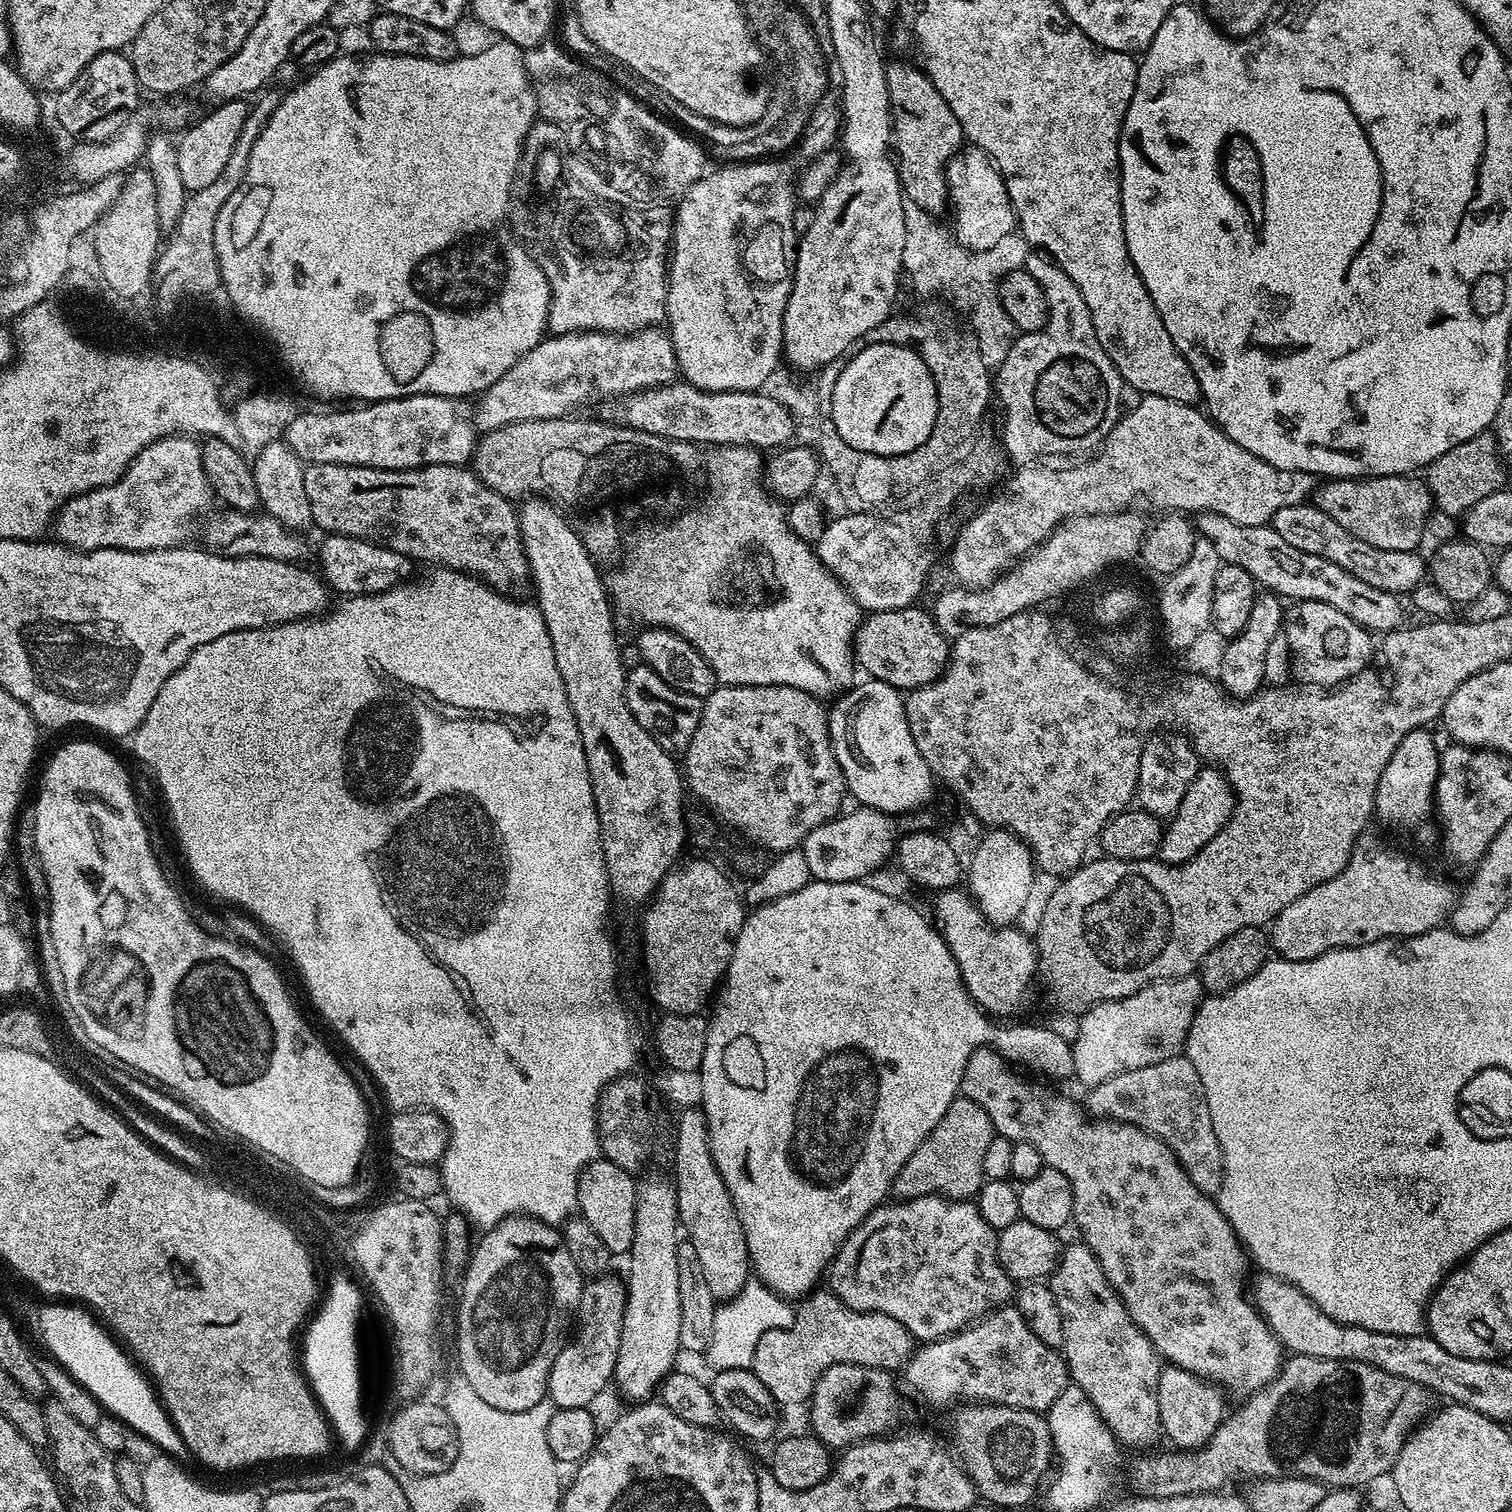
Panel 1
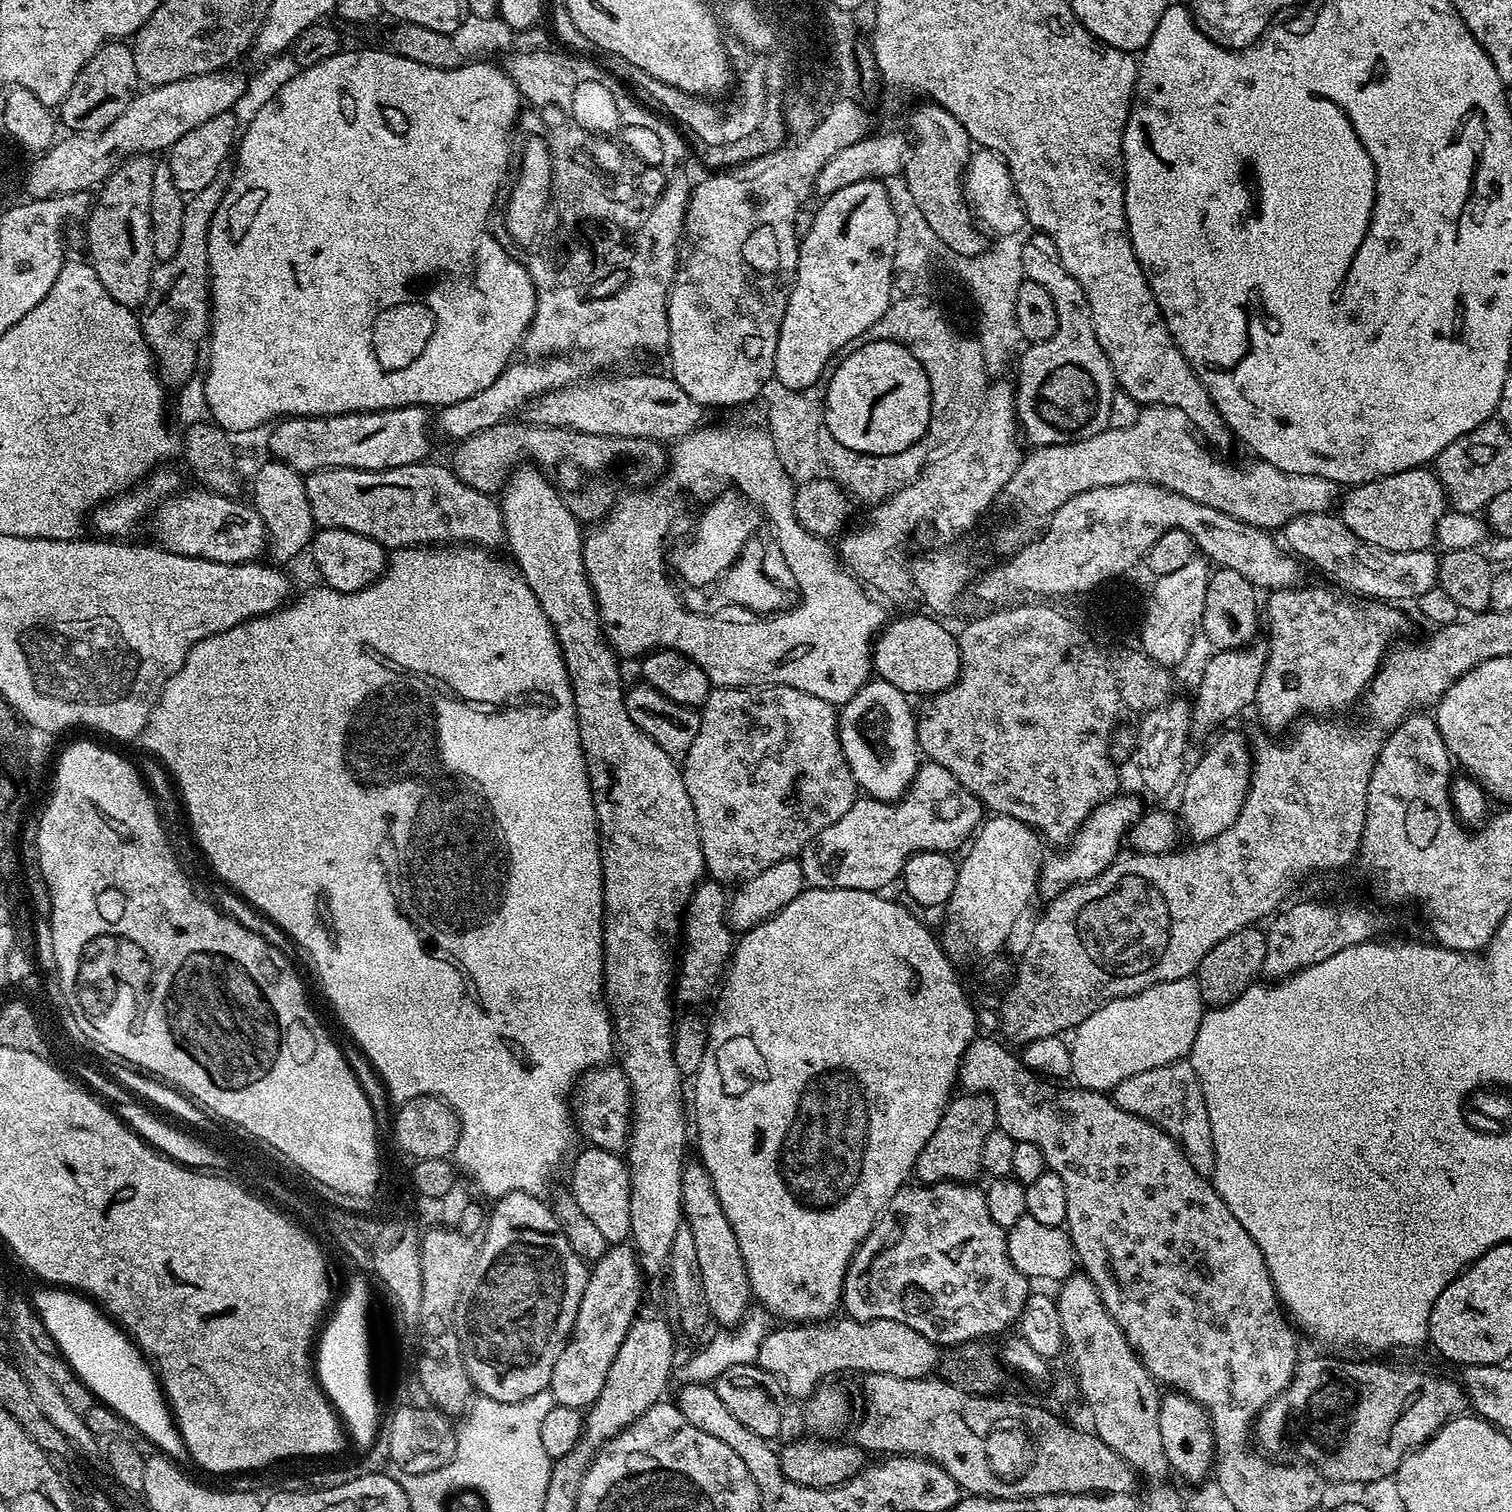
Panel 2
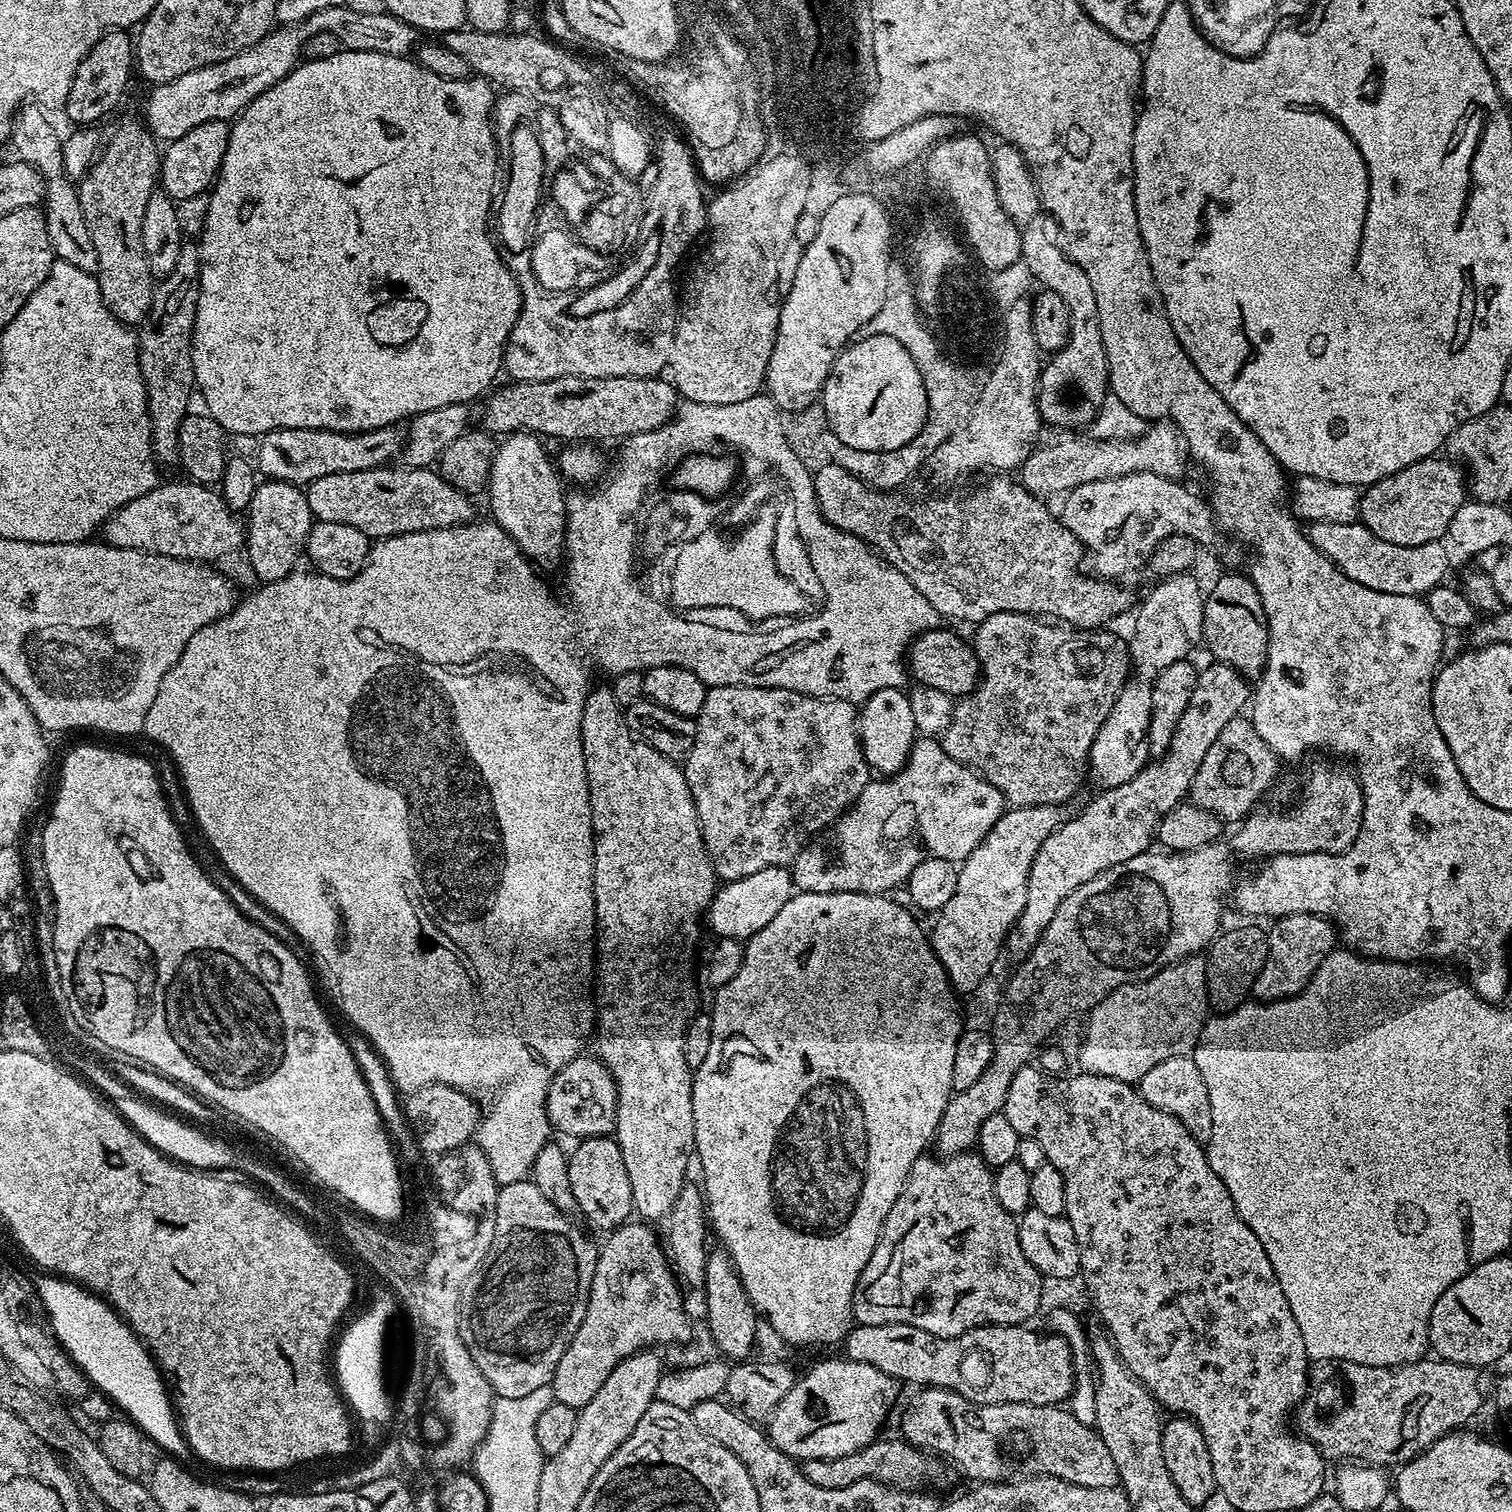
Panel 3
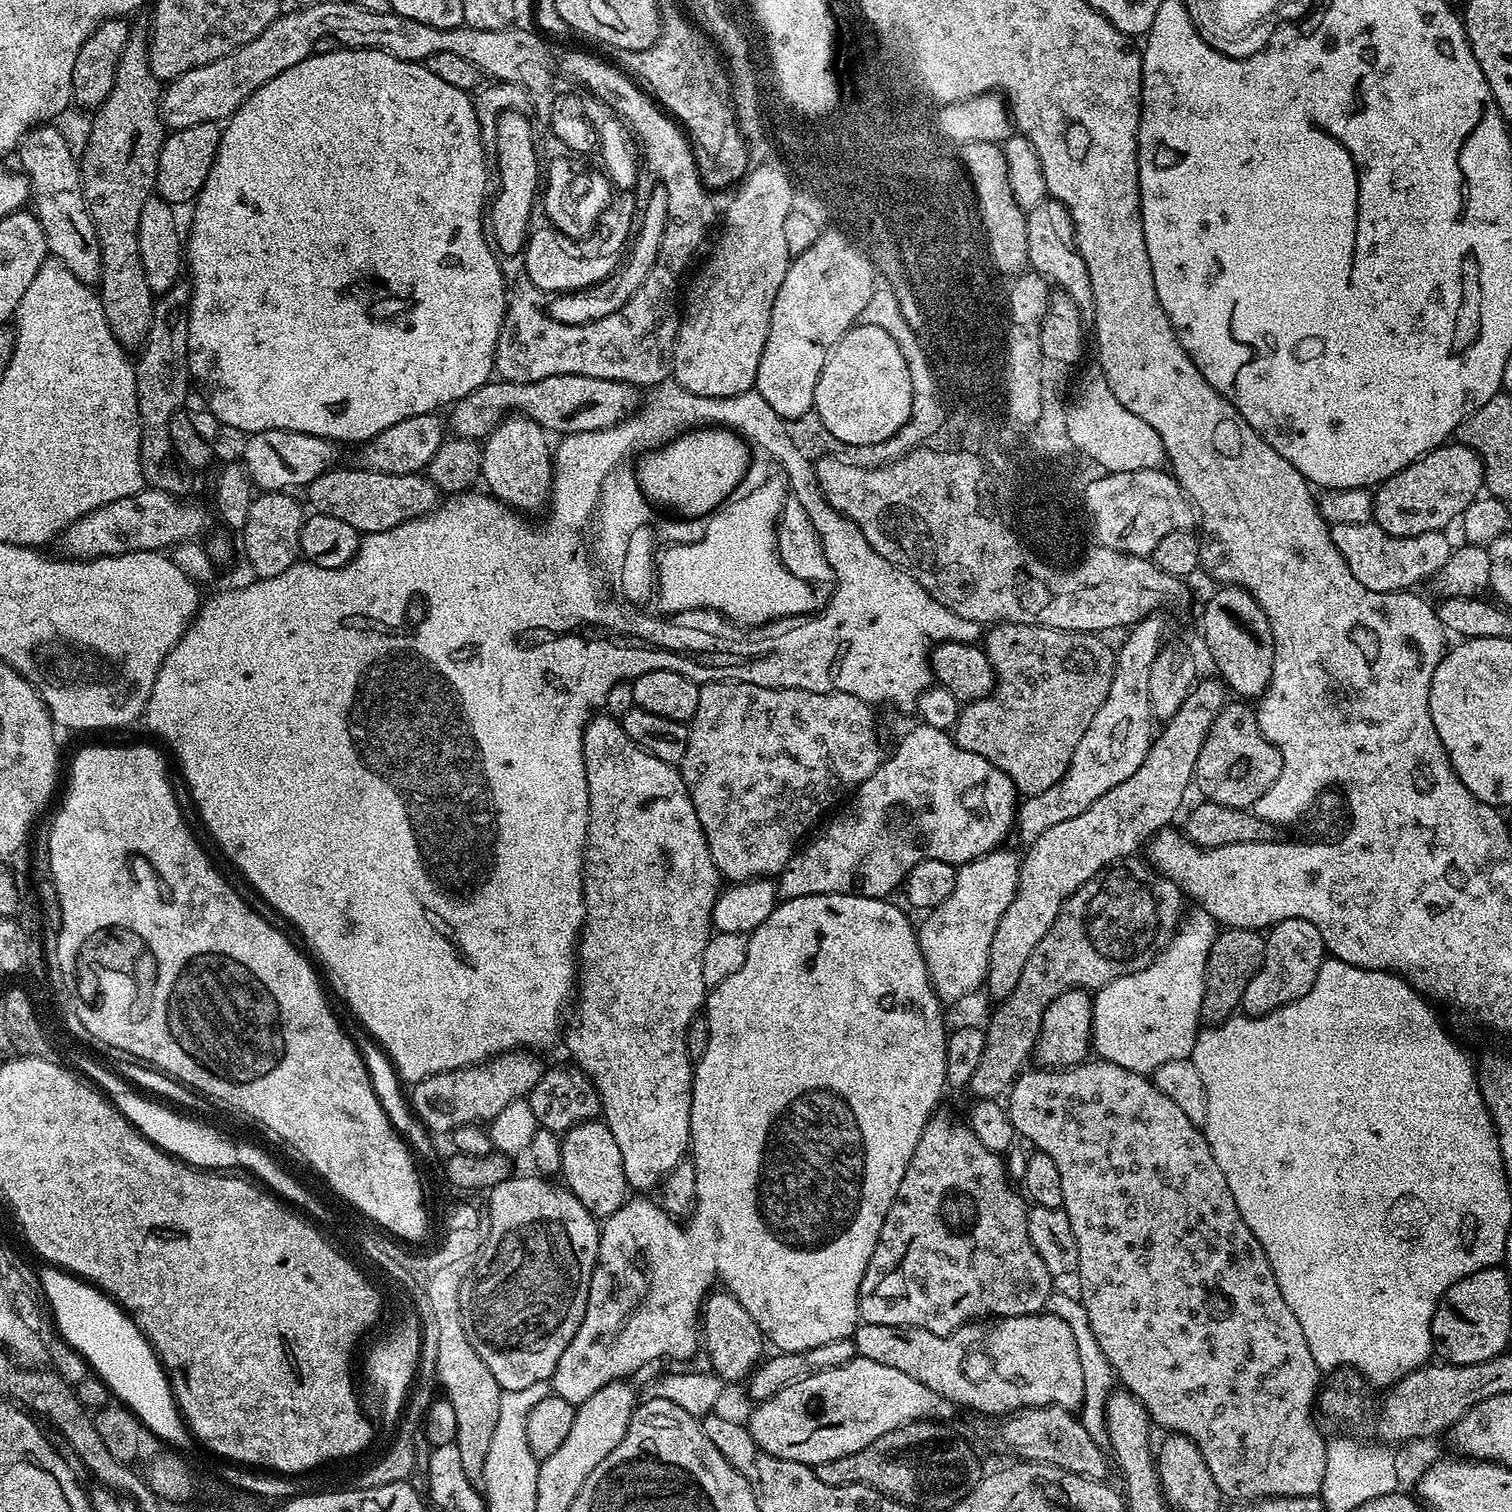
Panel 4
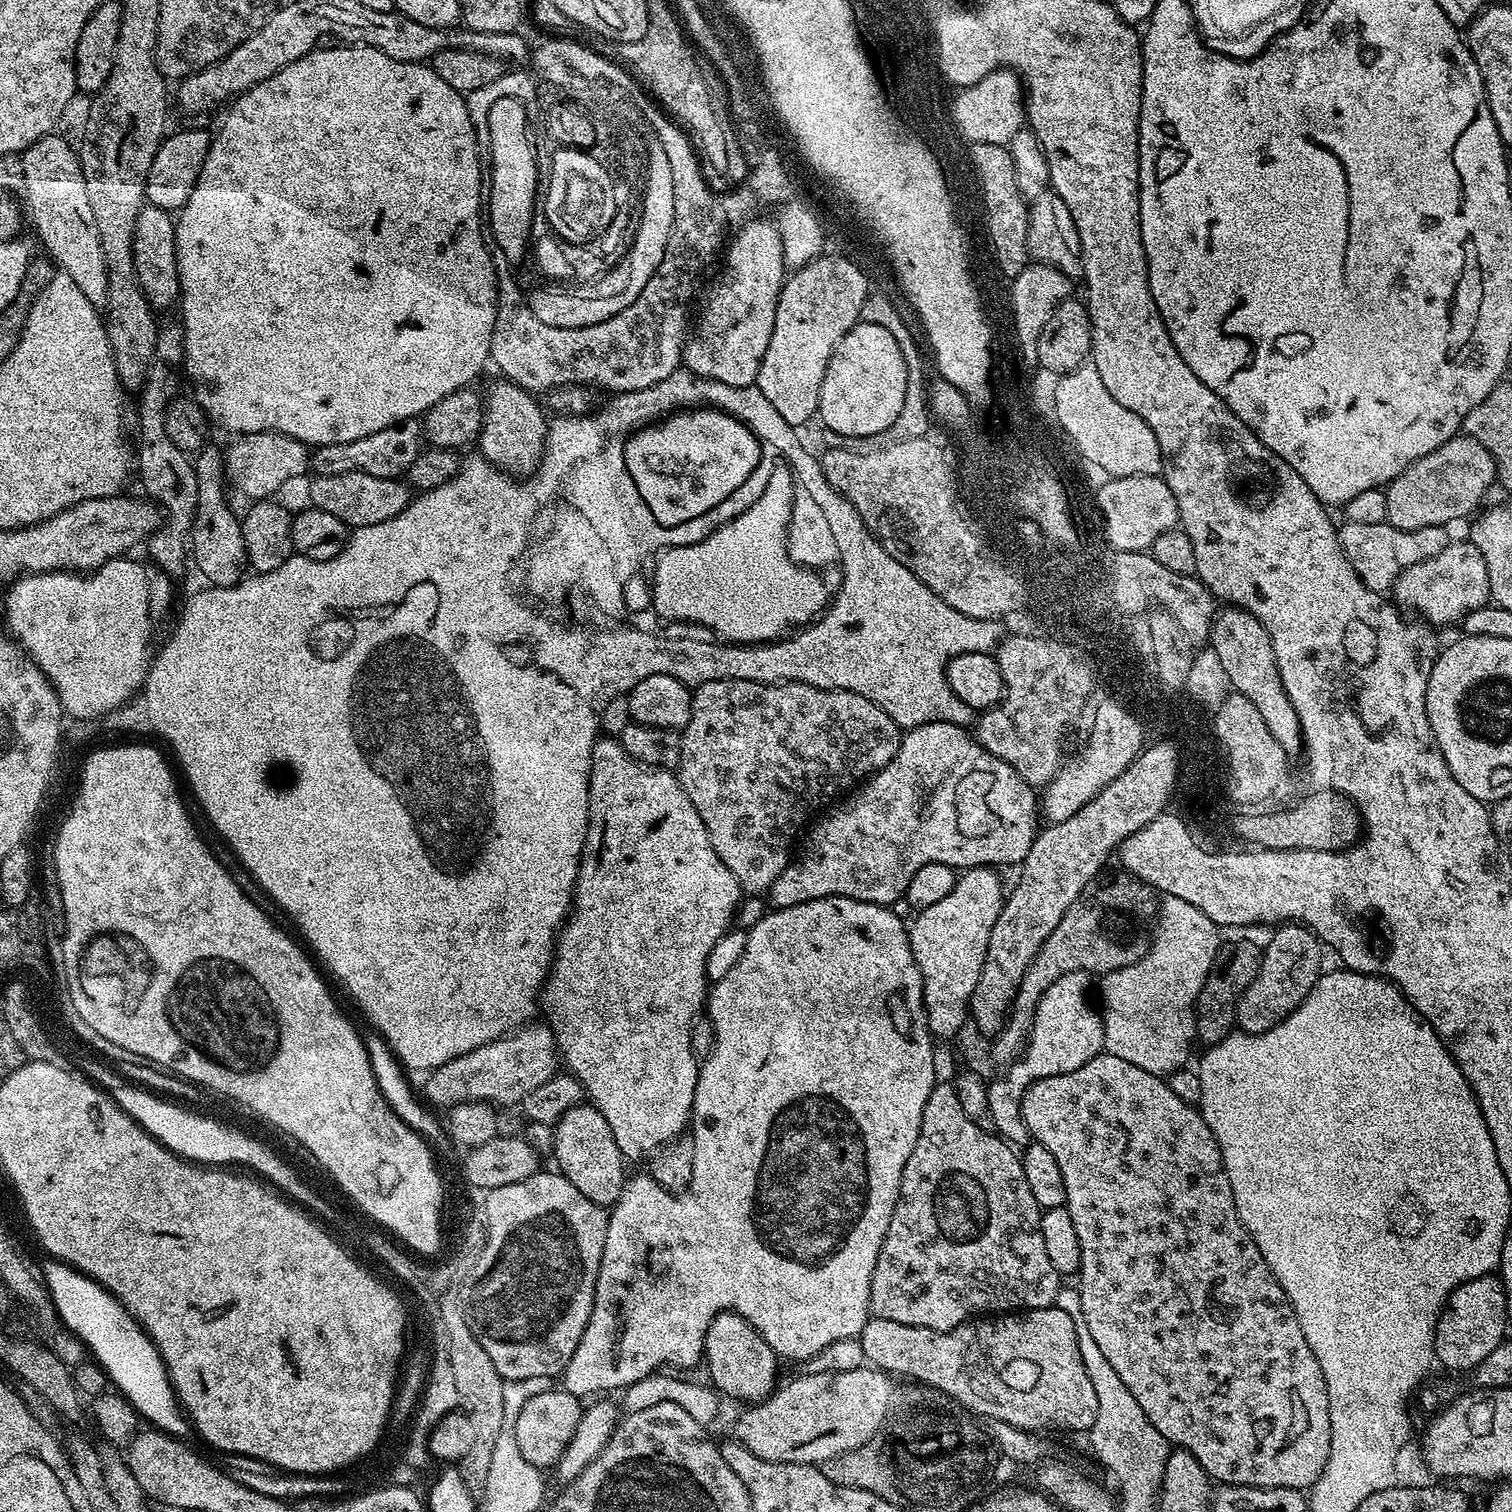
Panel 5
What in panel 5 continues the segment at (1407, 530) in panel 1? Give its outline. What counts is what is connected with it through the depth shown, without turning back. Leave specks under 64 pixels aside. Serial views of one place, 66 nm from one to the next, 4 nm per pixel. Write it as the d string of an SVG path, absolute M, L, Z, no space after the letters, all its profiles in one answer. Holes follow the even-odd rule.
M1463 434L1452 436L1449 440L1441 439L1438 450L1430 450L1430 454L1415 460L1386 486L1384 514L1387 523L1402 530L1451 525L1451 520L1471 517L1485 503L1484 495L1495 480L1494 458L1482 442Z

